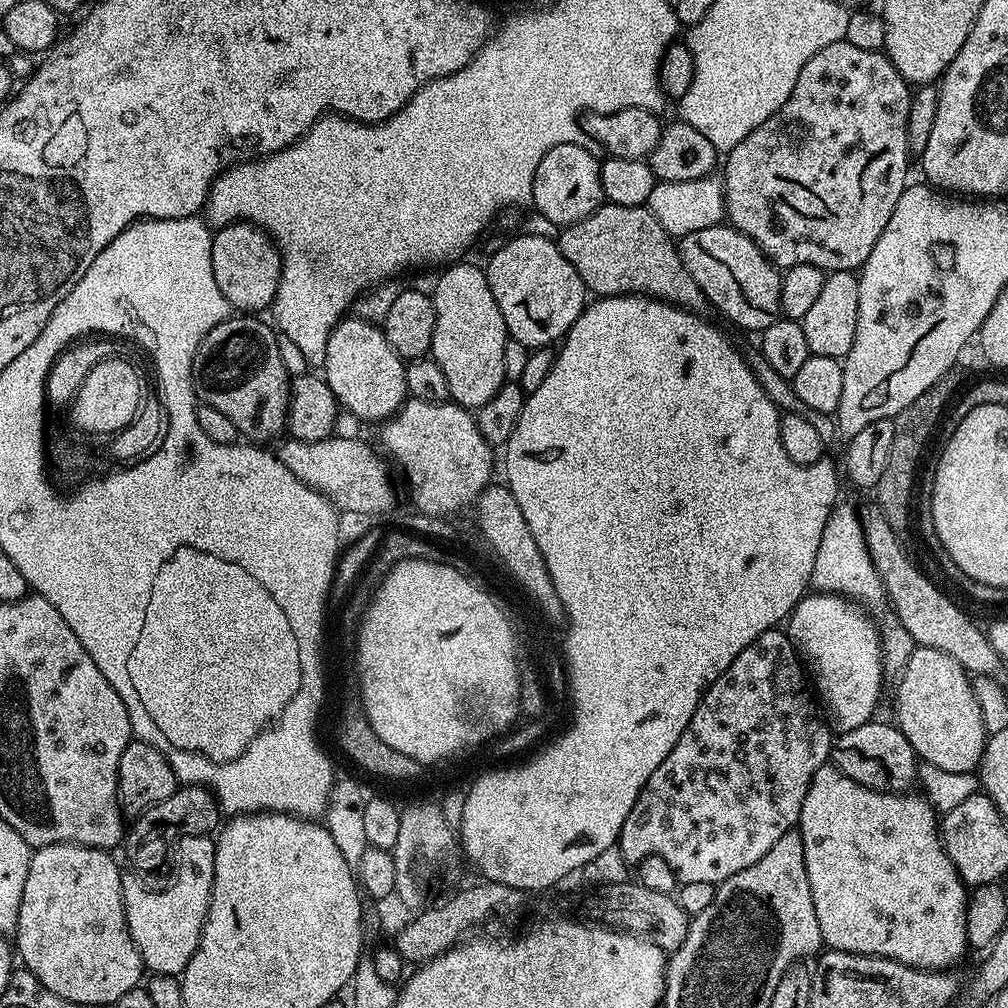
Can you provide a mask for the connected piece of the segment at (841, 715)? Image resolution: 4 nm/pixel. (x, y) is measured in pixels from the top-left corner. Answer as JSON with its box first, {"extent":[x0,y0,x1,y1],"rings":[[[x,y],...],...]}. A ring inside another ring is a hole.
{"extent":[786,591,886,734],"rings":[[[813,591],[796,603],[786,621],[788,641],[796,648],[796,655],[800,657],[810,677],[811,687],[822,705],[823,715],[827,723],[840,734],[857,729],[877,715],[876,703],[880,700],[880,687],[886,677],[877,625],[874,626],[861,612],[853,601],[845,597],[836,596],[833,592]]]}

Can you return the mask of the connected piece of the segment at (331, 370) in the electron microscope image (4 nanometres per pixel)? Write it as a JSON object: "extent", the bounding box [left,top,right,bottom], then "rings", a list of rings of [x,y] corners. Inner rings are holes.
{"extent":[322,318,409,422],"rings":[[[345,318],[336,325],[326,342],[322,375],[343,411],[354,414],[361,422],[383,422],[409,399],[405,367],[405,361],[393,350],[390,342],[386,342],[386,334],[379,323]]]}

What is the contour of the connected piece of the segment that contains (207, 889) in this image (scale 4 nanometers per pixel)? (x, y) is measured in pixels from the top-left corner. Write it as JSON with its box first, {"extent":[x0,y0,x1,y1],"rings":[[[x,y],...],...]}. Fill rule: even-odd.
{"extent":[123,835,216,977],"rings":[[[211,835],[182,836],[175,841],[174,848],[176,848],[176,877],[172,880],[172,889],[169,892],[144,892],[143,886],[135,880],[137,879],[135,875],[132,875],[133,877],[125,875],[123,877],[124,909],[130,938],[134,938],[138,946],[145,969],[152,974],[179,977],[198,946],[204,929],[204,920],[208,917],[208,900],[212,897],[212,883],[214,882],[216,841]]]}

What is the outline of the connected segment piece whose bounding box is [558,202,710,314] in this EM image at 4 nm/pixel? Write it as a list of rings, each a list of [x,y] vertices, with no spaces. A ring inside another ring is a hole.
[[[604,202],[589,217],[568,227],[561,227],[558,234],[562,258],[566,258],[566,262],[578,270],[578,278],[582,278],[585,289],[593,297],[653,296],[655,300],[664,300],[678,308],[685,308],[688,312],[704,314],[709,311],[710,305],[704,291],[698,282],[694,282],[694,278],[690,278],[690,270],[686,270],[682,262],[677,241],[666,230],[662,230],[662,222],[654,218],[647,206],[639,208]]]

